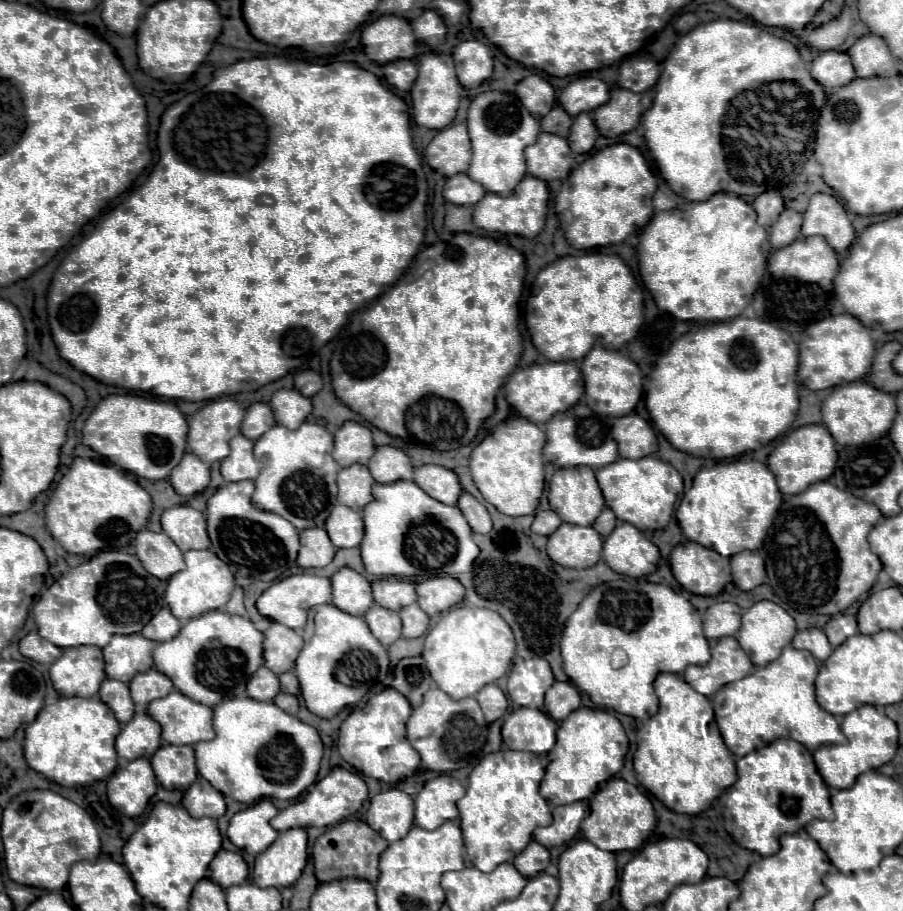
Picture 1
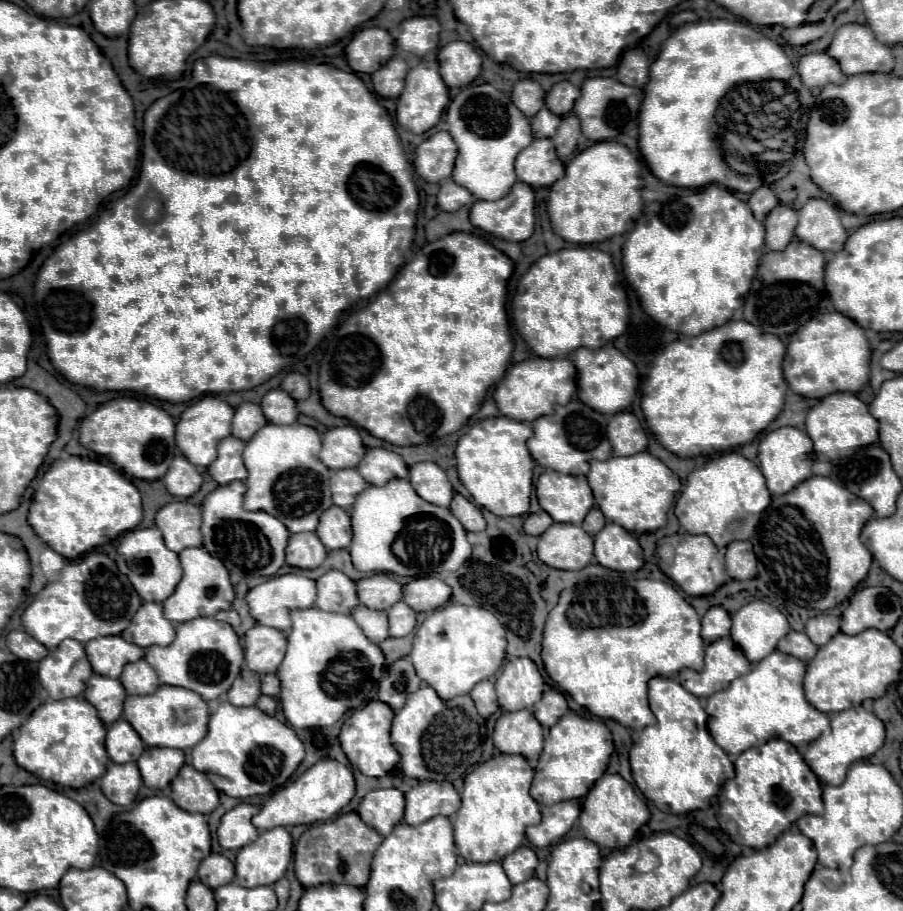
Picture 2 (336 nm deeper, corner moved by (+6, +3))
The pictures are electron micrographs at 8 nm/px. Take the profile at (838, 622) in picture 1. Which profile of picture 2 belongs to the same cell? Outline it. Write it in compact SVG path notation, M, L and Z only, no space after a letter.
M821 613L821 615L815 615L807 621L805 625L805 635L817 645L825 645L833 635L837 635L841 631L841 619L835 617L835 615L827 615L827 613Z

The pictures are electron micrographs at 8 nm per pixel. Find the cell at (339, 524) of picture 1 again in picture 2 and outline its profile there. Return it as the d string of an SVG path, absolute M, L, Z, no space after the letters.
M337 505L329 507L319 521L317 537L327 547L327 551L345 549L351 543L351 521L349 513Z

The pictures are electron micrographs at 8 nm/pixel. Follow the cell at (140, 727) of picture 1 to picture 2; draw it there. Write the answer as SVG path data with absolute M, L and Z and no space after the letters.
M125 719L109 725L107 737L105 737L105 747L107 747L111 761L115 761L115 763L137 761L137 757L145 749L141 737L135 733L135 729Z

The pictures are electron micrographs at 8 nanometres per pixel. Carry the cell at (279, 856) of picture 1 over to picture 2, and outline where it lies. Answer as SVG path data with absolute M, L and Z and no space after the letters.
M285 827L259 833L257 841L239 849L235 859L235 883L245 887L273 885L279 881L293 855L293 839Z

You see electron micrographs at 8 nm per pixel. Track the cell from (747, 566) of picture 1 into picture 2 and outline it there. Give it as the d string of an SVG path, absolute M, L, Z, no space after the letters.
M733 541L725 553L725 567L733 579L751 579L757 575L757 557L751 541Z

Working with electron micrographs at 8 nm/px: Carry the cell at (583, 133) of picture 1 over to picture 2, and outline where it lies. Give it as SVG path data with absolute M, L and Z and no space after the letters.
M569 113L561 119L561 125L553 137L553 143L555 143L555 149L557 149L557 155L563 159L563 157L569 157L575 147L577 147L577 139L581 135L581 125L579 125L579 119Z

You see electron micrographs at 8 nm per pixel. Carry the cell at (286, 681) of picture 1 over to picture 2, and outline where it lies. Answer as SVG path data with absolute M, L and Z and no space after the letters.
M263 675L261 677L261 693L271 695L271 697L279 697L279 679L277 679L277 675Z

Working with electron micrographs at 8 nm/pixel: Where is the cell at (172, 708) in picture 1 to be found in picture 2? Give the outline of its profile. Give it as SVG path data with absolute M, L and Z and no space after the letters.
M161 685L151 695L133 695L125 699L123 719L133 725L137 735L149 747L171 747L171 749L189 749L197 745L205 733L209 723L209 707L197 697L197 693L173 685Z

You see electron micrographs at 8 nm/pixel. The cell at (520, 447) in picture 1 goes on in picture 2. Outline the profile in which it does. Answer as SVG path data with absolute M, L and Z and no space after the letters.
M501 415L475 423L465 435L459 437L455 447L459 479L479 507L485 507L499 517L525 515L529 511L529 497L533 489L533 459L527 451L527 439L531 435L533 429L529 423L513 421Z

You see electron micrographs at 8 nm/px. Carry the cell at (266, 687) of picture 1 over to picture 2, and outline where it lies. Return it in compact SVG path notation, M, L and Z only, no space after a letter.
M243 667L239 677L233 681L233 685L227 693L229 703L237 705L237 707L251 707L251 705L255 705L259 695L261 695L261 683L259 683L257 673Z

